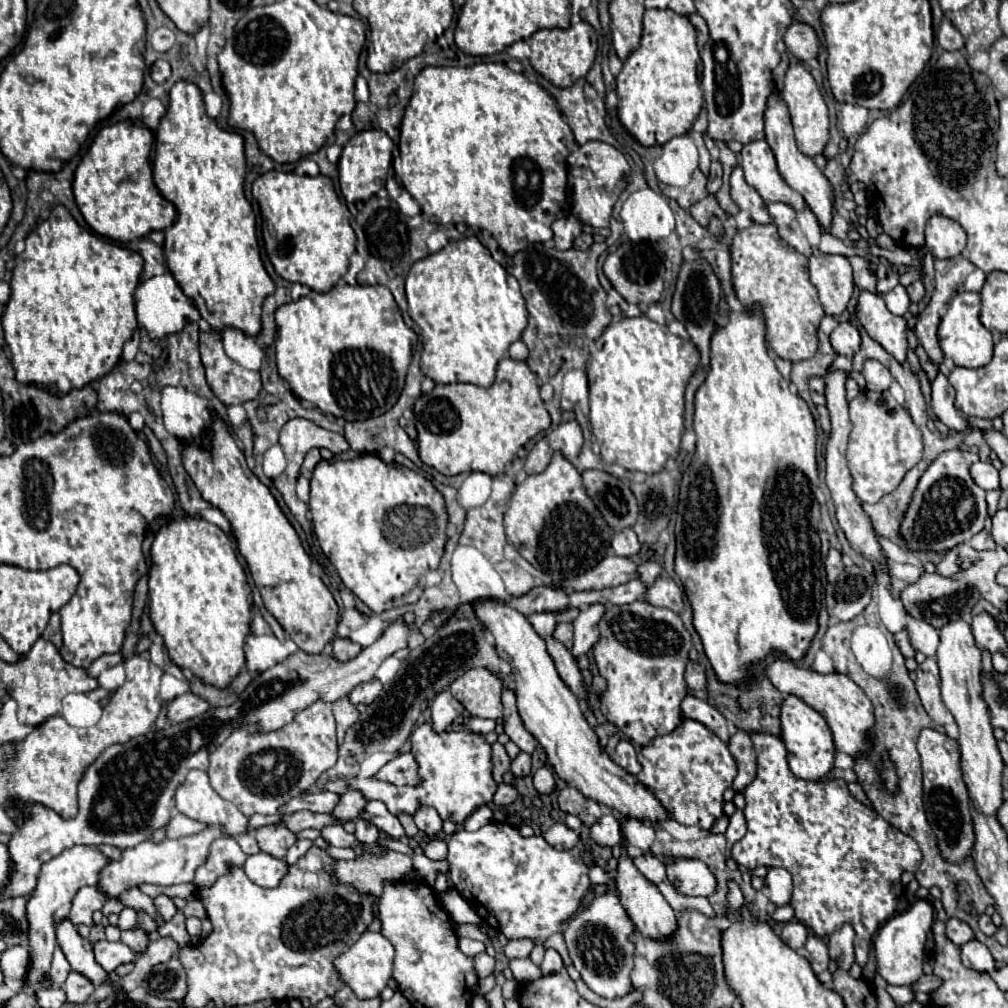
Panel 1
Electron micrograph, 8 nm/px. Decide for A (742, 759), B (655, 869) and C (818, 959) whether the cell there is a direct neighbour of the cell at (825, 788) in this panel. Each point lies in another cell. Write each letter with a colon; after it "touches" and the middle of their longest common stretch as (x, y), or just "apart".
A: touches (755, 761)
B: apart
C: touches (816, 935)

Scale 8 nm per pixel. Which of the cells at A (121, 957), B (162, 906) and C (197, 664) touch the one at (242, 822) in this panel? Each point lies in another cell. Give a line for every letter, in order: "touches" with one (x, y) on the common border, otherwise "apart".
A: apart
B: apart
C: apart

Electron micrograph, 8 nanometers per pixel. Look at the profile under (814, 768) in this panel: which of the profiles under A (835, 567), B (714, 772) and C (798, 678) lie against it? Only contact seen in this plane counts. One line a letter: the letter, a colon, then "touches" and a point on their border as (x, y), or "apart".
A: apart
B: apart
C: touches (816, 712)

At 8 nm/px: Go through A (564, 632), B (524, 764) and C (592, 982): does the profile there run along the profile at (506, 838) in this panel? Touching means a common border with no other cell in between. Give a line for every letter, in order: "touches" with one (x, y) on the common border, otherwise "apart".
A: apart
B: apart
C: touches (568, 919)

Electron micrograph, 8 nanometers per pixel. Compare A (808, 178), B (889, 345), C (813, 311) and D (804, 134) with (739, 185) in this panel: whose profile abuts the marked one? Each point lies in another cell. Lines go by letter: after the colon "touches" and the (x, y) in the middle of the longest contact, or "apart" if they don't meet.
A: apart
B: apart
C: touches (762, 223)
D: apart

